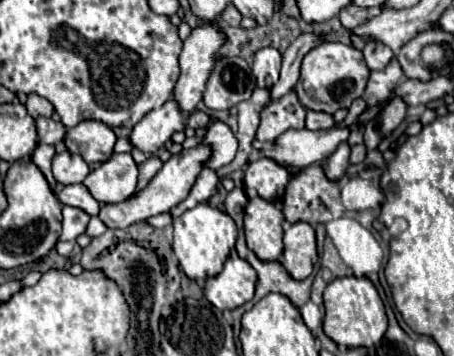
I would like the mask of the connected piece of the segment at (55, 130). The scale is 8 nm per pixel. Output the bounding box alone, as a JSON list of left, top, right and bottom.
[37,117,65,145]

